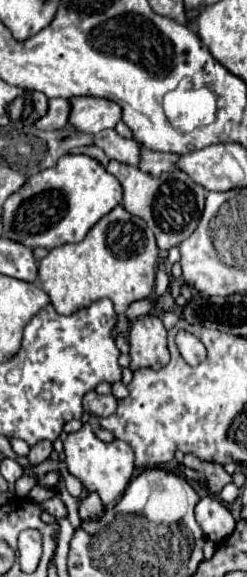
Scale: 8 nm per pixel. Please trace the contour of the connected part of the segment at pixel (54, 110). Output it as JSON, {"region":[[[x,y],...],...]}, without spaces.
{"region":[[[49,99],[49,113],[43,119],[39,119],[35,127],[43,131],[61,129],[69,123],[69,113],[71,113],[69,99]]]}

